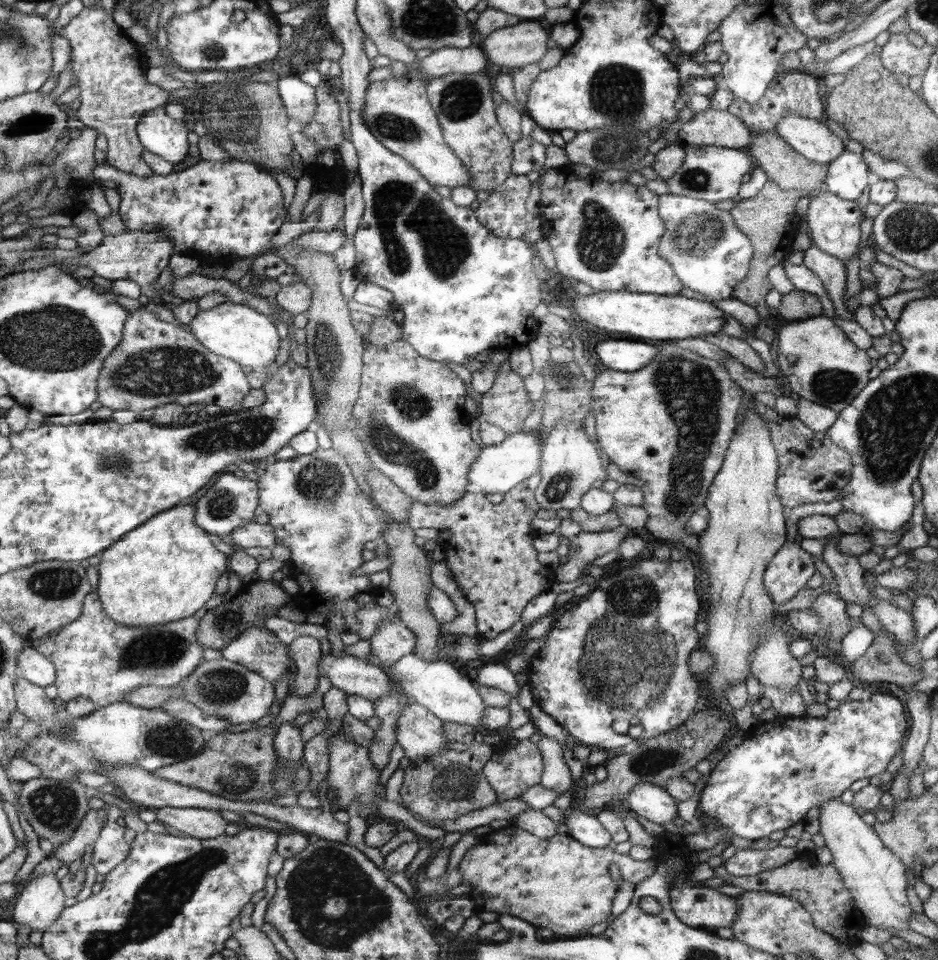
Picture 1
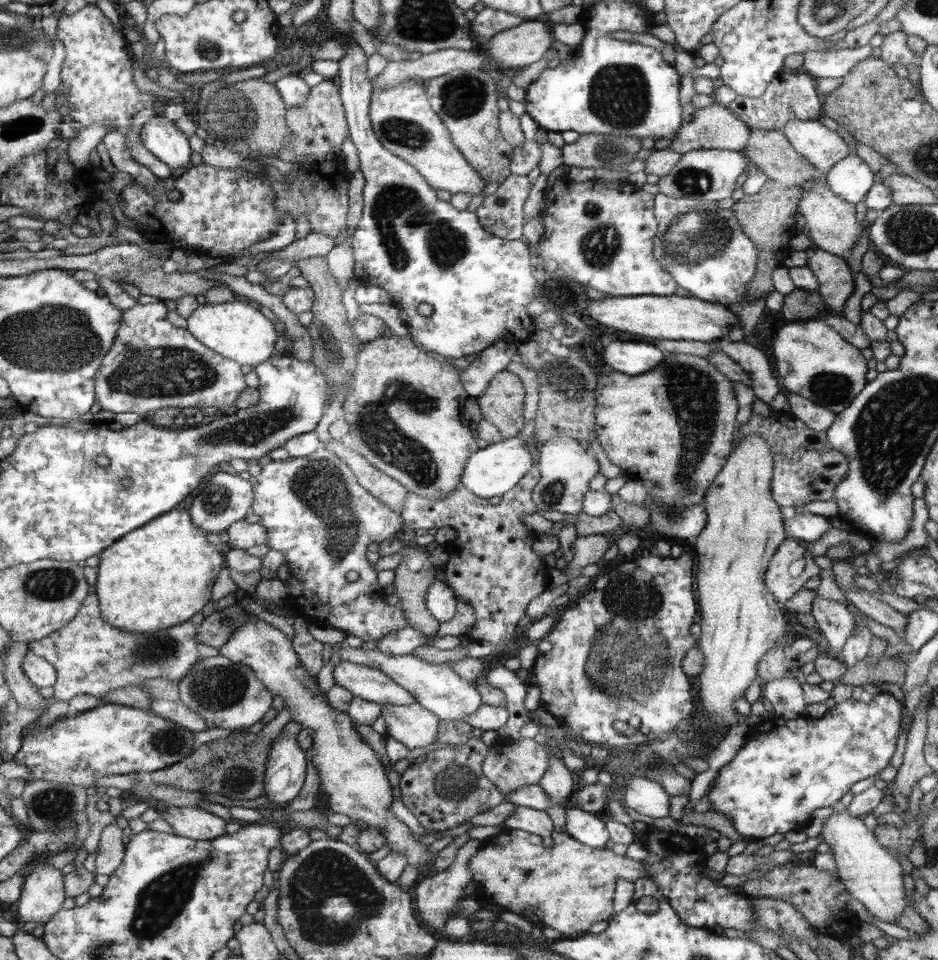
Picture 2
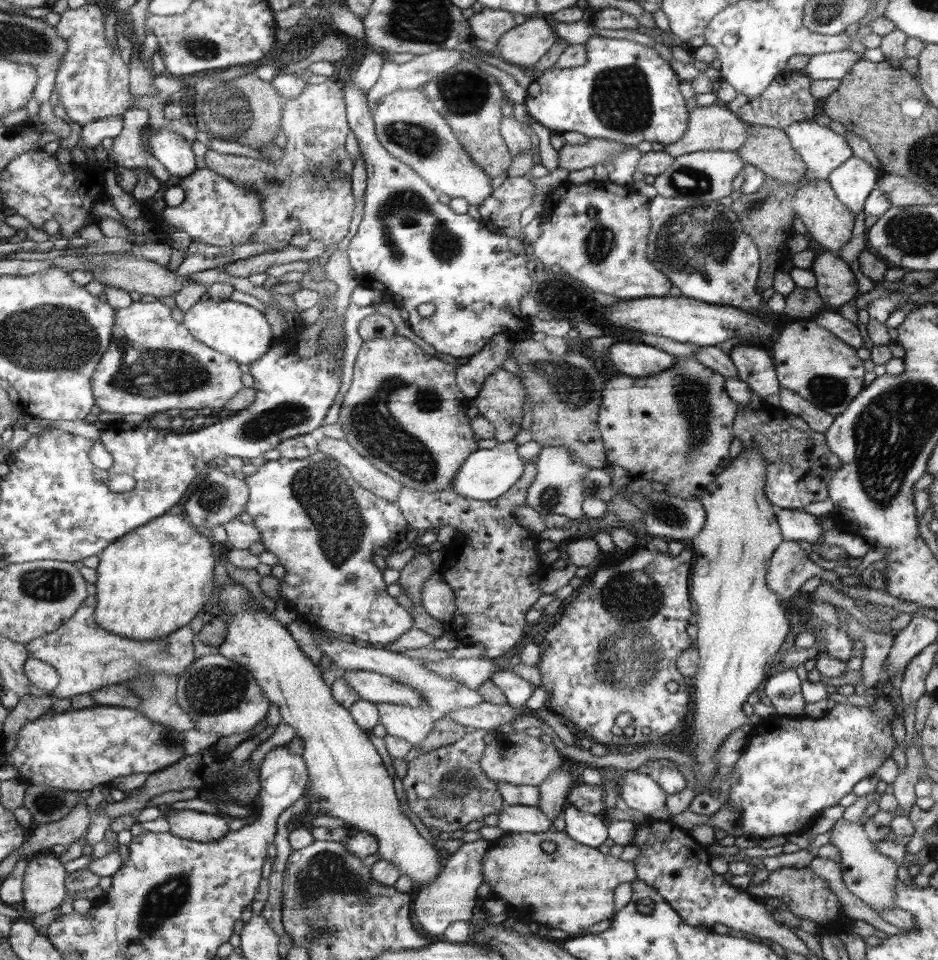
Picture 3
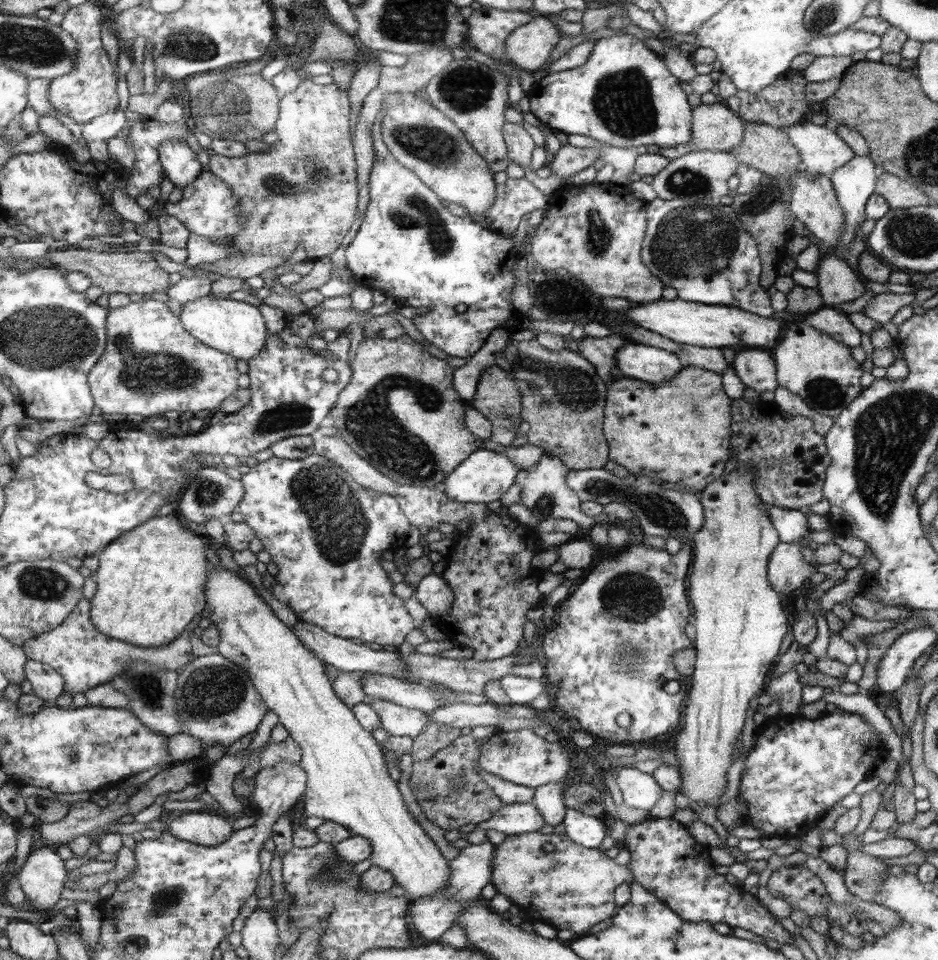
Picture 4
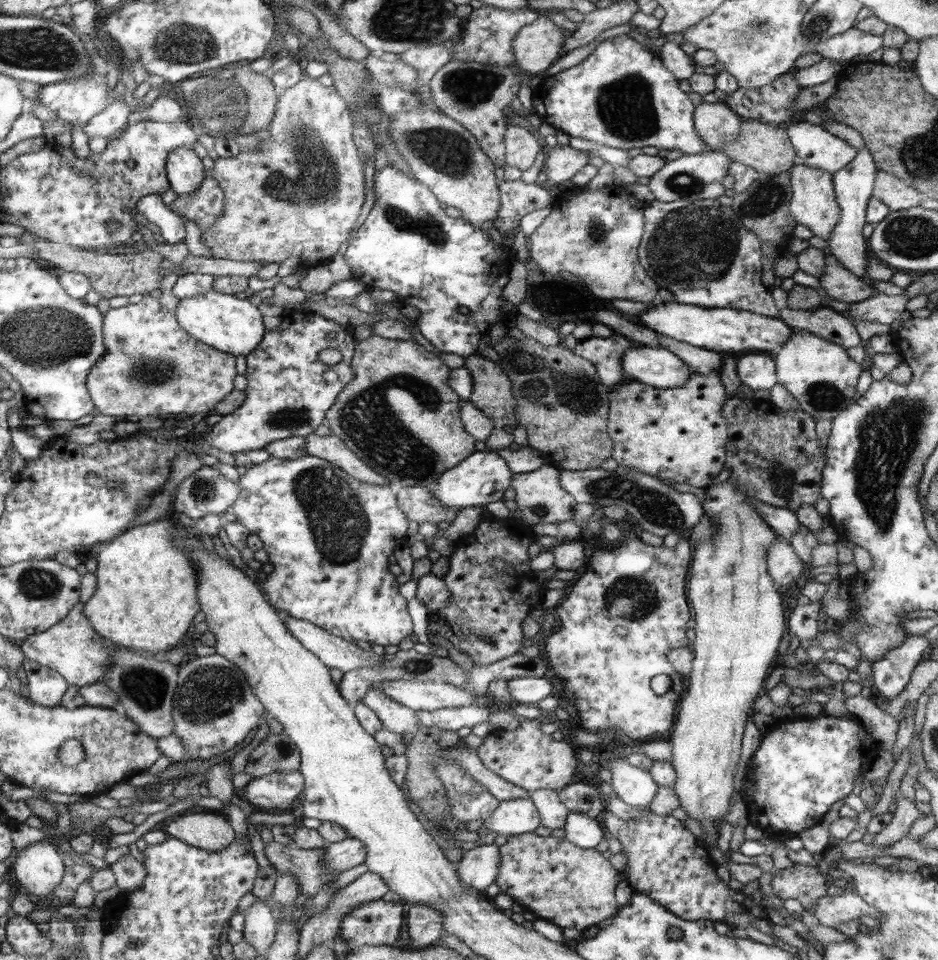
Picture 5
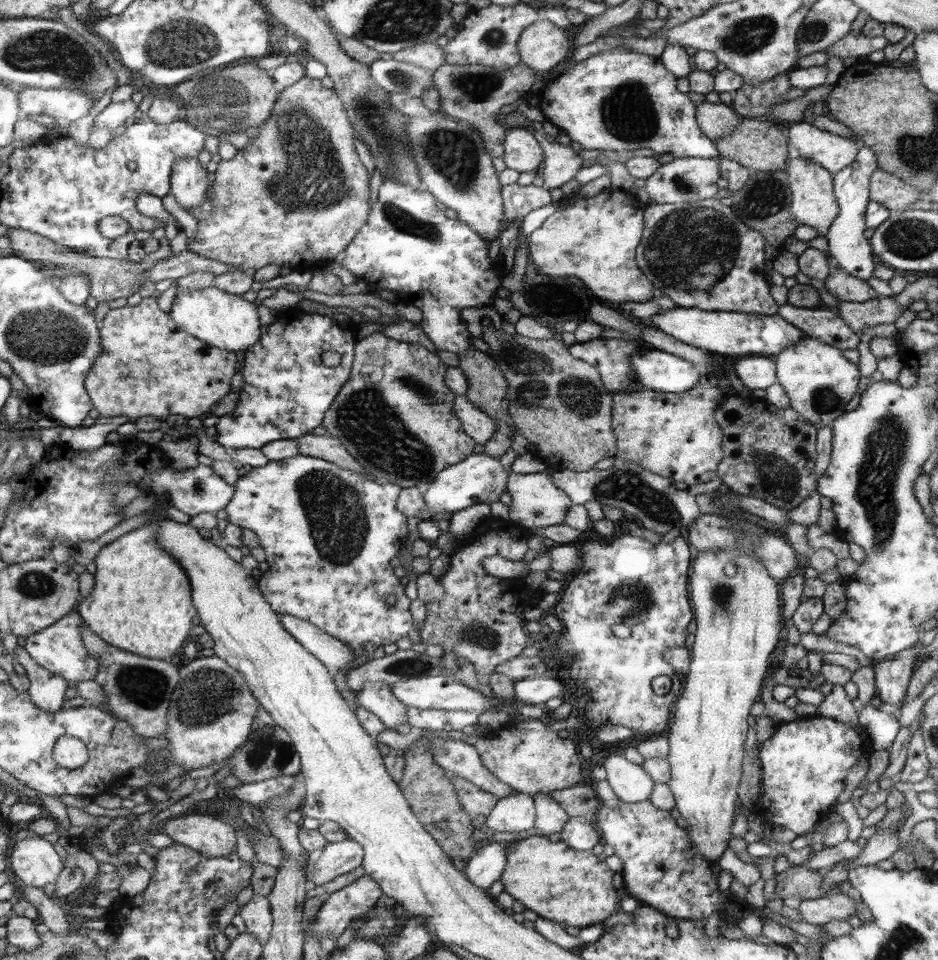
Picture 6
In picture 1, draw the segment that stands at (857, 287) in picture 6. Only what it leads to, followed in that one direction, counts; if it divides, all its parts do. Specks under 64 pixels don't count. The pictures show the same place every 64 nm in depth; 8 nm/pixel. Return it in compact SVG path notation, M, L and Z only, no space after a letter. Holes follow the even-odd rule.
M810 246L804 252L804 265L806 265L820 280L824 282L824 288L828 292L828 298L832 300L836 314L841 319L854 321L847 306L844 305L844 294L846 294L847 269L842 260L820 251L817 246Z

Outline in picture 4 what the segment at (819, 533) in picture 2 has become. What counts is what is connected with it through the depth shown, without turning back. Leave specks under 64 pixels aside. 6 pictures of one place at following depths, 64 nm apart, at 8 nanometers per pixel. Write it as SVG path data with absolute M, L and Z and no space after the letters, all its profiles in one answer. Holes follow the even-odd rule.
M769 506L768 514L783 543L798 543L809 541L809 535L814 532L801 511L789 510L778 506Z

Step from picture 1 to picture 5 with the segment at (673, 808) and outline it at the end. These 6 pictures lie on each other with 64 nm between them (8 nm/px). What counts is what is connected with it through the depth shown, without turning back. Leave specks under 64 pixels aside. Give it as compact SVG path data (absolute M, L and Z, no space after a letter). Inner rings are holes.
M625 757L610 759L607 768L612 773L611 787L620 800L633 807L650 806L659 787L650 772L633 766Z

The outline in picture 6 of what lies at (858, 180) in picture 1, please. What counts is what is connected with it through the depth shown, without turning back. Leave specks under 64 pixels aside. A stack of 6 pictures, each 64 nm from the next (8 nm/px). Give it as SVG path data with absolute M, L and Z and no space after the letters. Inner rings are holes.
M862 146L855 162L834 174L834 191L835 199L839 203L839 216L825 236L828 240L827 255L837 260L840 268L865 281L874 276L874 268L878 263L869 239L864 236L864 230L867 228L865 210L869 203L870 173L876 169L876 153L867 146Z

